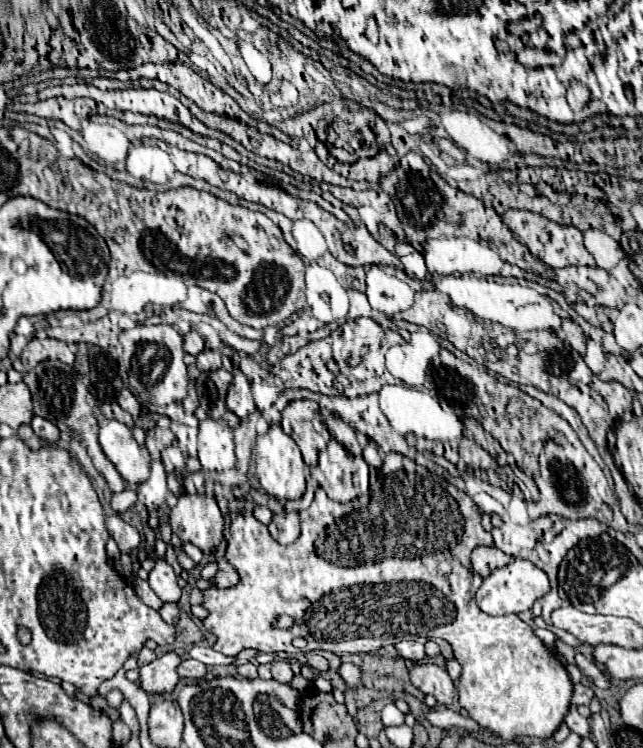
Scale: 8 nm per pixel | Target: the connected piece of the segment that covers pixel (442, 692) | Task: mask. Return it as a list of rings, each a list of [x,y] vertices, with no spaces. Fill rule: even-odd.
[[[413,664],[411,666],[411,682],[423,692],[433,694],[439,704],[451,706],[455,696],[455,686],[447,670],[435,666],[435,664]]]

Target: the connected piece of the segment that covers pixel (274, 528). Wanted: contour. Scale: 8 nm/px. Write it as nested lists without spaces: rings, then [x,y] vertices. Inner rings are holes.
[[[287,510],[275,514],[273,522],[269,524],[269,532],[281,544],[295,542],[299,538],[299,532],[301,532],[299,514],[297,512],[287,512]]]

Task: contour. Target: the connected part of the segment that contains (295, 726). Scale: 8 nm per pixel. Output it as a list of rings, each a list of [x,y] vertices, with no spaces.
[[[267,696],[267,700],[269,700],[269,704],[275,708],[275,712],[281,716],[281,720],[289,726],[289,730],[291,732],[303,732],[303,722],[301,722],[301,718],[299,718],[299,712],[295,712],[295,710],[291,710],[291,708],[287,708],[287,706],[283,706],[277,698],[273,698],[273,696]]]

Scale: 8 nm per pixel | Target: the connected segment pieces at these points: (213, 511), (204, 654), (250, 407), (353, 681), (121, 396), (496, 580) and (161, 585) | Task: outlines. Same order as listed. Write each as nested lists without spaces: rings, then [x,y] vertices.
[[[183,494],[171,508],[169,524],[173,534],[201,548],[213,552],[223,540],[223,514],[215,498],[201,494]]]
[[[193,646],[189,650],[189,656],[203,662],[205,666],[227,666],[227,664],[235,664],[237,658],[235,656],[225,656],[221,652],[215,652],[209,646]]]
[[[239,368],[233,370],[233,376],[235,376],[235,380],[233,380],[229,394],[227,394],[227,408],[231,412],[235,412],[239,416],[239,420],[247,420],[251,416],[251,412],[255,410],[251,386],[249,386],[249,380],[245,378],[245,374],[241,374]]]
[[[343,664],[343,666],[339,668],[339,674],[343,676],[343,680],[345,680],[351,688],[361,686],[361,672],[359,672],[357,666],[353,666],[353,664]]]
[[[123,388],[118,393],[116,400],[123,410],[127,410],[127,412],[133,416],[133,420],[137,420],[137,416],[140,415],[142,406],[139,404],[139,400],[131,394],[131,390]]]
[[[511,560],[507,566],[501,570],[495,570],[489,578],[483,580],[481,588],[477,590],[477,606],[491,616],[501,616],[501,614],[521,614],[525,610],[531,610],[533,602],[545,596],[551,590],[549,578],[545,578],[545,572],[533,566],[533,562],[525,560]]]
[[[159,560],[153,566],[147,582],[163,602],[177,602],[177,576],[173,568],[165,564],[165,560]]]

